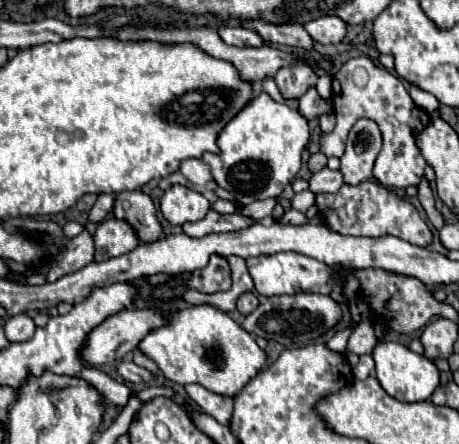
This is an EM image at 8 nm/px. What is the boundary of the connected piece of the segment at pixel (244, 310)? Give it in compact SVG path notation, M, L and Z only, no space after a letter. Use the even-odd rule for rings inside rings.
M245 292L245 294L241 294L239 300L237 300L237 310L239 310L241 314L249 314L249 312L253 312L253 310L257 308L257 304L259 304L257 296L255 296L253 292Z

